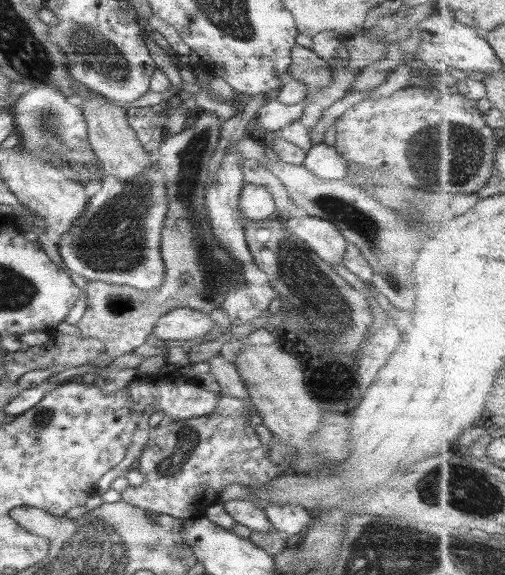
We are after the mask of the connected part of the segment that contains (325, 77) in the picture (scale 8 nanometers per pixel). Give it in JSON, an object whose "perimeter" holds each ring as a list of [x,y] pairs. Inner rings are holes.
{"perimeter":[[[295,45],[290,49],[288,74],[304,83],[309,90],[323,88],[331,81],[328,62],[319,59],[309,48]]]}

